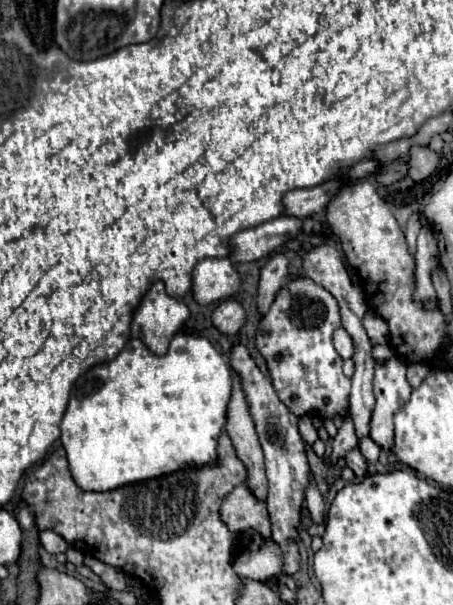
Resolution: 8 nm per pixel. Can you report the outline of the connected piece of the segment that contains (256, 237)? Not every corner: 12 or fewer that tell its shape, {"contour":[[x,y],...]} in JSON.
{"contour":[[280,216],[232,238],[232,264],[268,256],[300,232]]}

